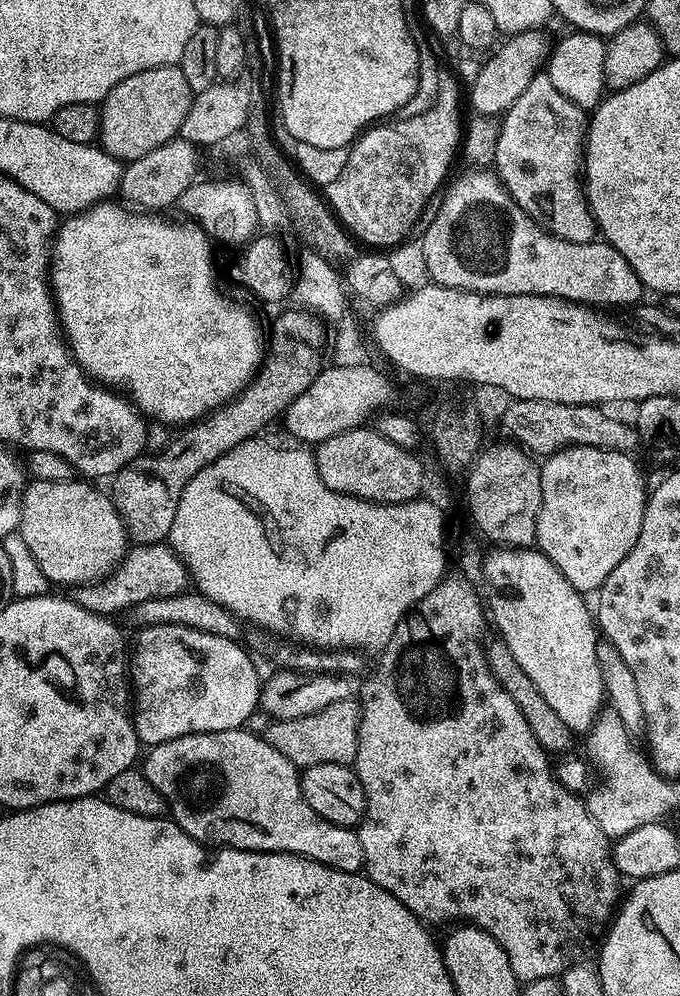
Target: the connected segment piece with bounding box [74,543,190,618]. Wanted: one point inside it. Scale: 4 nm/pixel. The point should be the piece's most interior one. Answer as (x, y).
(147, 571)

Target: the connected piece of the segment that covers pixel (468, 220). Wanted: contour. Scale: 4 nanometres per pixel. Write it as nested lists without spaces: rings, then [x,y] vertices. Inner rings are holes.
[[[468,170],[465,176],[460,176],[456,181],[453,179],[447,185],[446,191],[443,193],[444,201],[440,204],[440,209],[432,216],[432,221],[428,224],[428,229],[424,232],[424,238],[419,241],[422,253],[425,255],[426,270],[428,271],[428,279],[431,283],[440,284],[443,288],[458,288],[462,292],[483,292],[485,294],[495,294],[497,296],[557,296],[563,300],[573,300],[575,304],[586,304],[589,306],[608,306],[604,304],[632,304],[636,306],[641,303],[642,297],[645,295],[646,289],[644,283],[638,278],[638,274],[634,274],[634,270],[626,262],[626,258],[622,258],[622,254],[618,254],[618,250],[614,250],[614,246],[607,242],[593,242],[590,244],[579,244],[578,242],[570,242],[564,240],[560,236],[555,236],[553,232],[549,232],[543,223],[537,222],[533,217],[528,216],[522,206],[518,204],[515,198],[509,194],[508,189],[504,187],[503,180],[492,170]]]

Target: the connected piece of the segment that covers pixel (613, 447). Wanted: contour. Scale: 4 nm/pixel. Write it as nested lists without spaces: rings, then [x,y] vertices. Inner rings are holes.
[[[512,400],[509,403],[509,408],[504,412],[504,428],[509,432],[511,439],[515,441],[519,447],[527,450],[533,457],[547,458],[552,455],[553,452],[557,452],[560,448],[567,448],[573,444],[585,444],[586,446],[594,446],[595,448],[605,448],[611,452],[626,452],[629,454],[635,453],[635,448],[638,448],[638,433],[631,423],[623,424],[616,416],[611,416],[611,411],[605,410],[599,404],[559,404],[558,402],[542,402],[541,400]]]

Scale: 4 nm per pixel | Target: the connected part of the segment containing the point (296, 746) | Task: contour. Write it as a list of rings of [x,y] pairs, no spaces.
[[[349,698],[342,702],[333,702],[326,710],[318,710],[318,714],[306,714],[302,718],[289,720],[272,720],[264,729],[265,740],[282,754],[282,758],[290,758],[290,762],[298,770],[323,764],[356,763],[356,746],[358,744],[358,726],[360,725],[360,705]]]

